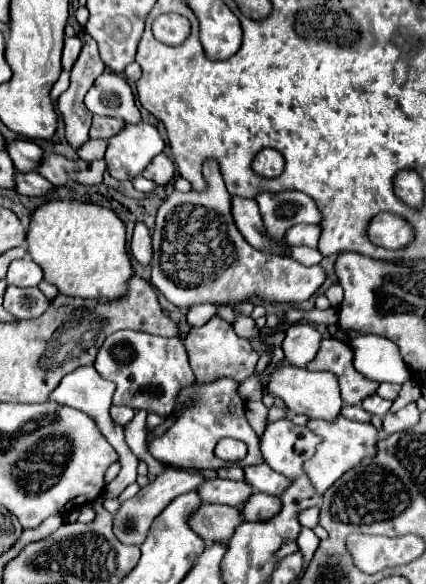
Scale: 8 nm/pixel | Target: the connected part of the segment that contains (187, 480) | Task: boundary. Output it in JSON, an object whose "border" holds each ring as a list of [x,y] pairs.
{"border":[[[168,467],[160,477],[156,477],[154,483],[146,485],[140,489],[140,493],[128,501],[122,503],[120,511],[114,515],[114,533],[116,537],[126,543],[126,545],[142,545],[142,539],[146,539],[146,531],[150,529],[150,523],[154,521],[156,515],[160,515],[160,511],[178,495],[188,493],[198,489],[198,485],[204,481],[202,475],[190,475],[184,469],[176,469],[176,467]]]}

